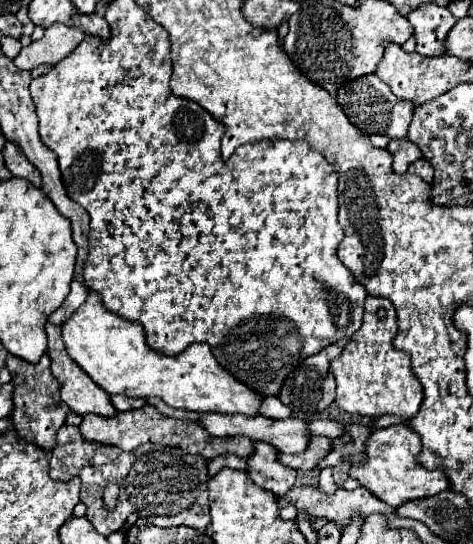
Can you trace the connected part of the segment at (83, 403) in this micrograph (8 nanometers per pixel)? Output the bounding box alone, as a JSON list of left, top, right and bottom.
[46,323,116,417]

